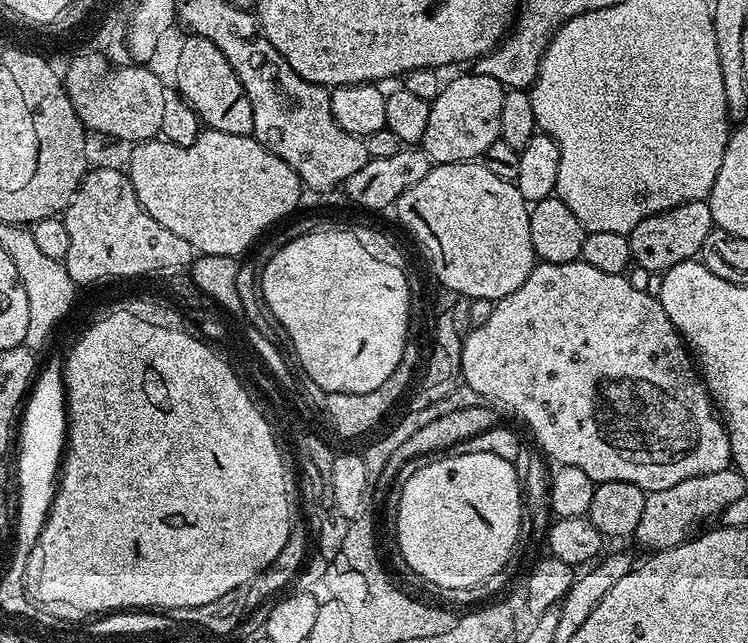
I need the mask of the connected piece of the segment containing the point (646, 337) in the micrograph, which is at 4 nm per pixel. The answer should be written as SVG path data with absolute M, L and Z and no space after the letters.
M581 259L569 264L537 263L532 269L530 278L526 278L526 282L522 282L522 286L514 290L514 294L495 301L494 314L490 314L486 322L475 325L465 335L460 370L463 383L465 385L468 383L472 387L469 389L475 395L489 401L497 400L492 402L513 408L528 423L533 438L540 443L539 451L549 461L557 460L555 463L560 466L578 466L578 470L583 470L594 482L601 480L634 482L634 486L644 489L645 493L650 493L678 486L678 482L691 476L726 470L732 464L732 451L728 441L728 429L714 411L714 401L708 395L697 365L684 343L684 337L670 322L659 299L653 293L651 296L650 293L635 288L628 279L627 275L602 274L602 270L594 270L594 266L585 264Z

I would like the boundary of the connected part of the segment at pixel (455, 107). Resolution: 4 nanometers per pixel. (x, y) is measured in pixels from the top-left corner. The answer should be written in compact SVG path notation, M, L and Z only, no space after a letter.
M475 70L469 71L469 76L456 76L445 83L438 94L438 98L431 101L430 118L426 122L426 134L422 141L424 152L437 164L462 164L475 161L483 157L486 150L490 150L493 142L500 139L502 126L502 102L504 101L505 87L498 82L498 78L478 74Z

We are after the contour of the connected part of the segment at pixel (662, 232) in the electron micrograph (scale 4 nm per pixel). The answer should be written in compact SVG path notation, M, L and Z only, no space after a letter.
M707 200L686 202L650 218L642 218L642 222L638 222L638 226L634 226L634 230L627 235L635 267L663 274L678 266L678 262L699 257L702 242L706 242L706 234L710 234L713 227Z

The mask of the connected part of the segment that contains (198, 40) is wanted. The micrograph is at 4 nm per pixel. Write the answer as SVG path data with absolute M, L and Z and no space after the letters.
M195 34L187 37L183 43L182 54L179 55L176 88L208 128L218 130L222 134L253 135L252 99L246 94L238 74L234 74L226 54L222 54L222 50L214 46L214 42Z

